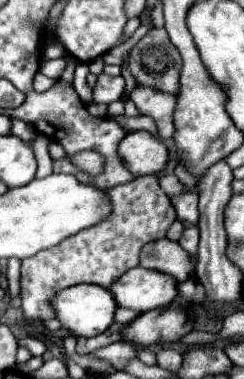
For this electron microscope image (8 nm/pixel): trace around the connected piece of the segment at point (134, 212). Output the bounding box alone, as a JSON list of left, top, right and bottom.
[21,175,177,323]

